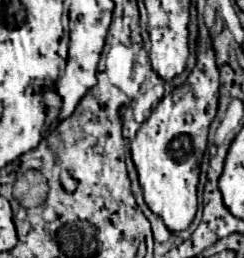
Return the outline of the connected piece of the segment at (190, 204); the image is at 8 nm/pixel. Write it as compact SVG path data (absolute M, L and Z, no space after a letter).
M215 65L215 79L213 75L203 75L199 71L191 71L187 77L187 83L181 87L175 87L169 95L165 95L159 105L153 109L151 117L141 125L137 131L135 141L131 143L131 157L135 161L139 183L143 187L145 203L149 209L163 219L169 231L183 231L191 225L195 213L197 213L197 183L199 183L199 167L203 153L207 149L207 135L209 125L217 115L217 103L219 103L219 71Z

